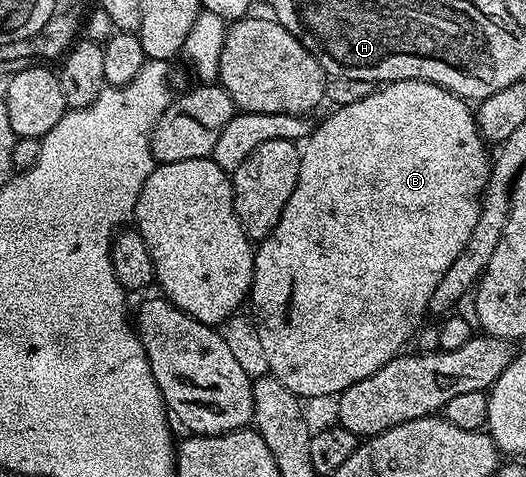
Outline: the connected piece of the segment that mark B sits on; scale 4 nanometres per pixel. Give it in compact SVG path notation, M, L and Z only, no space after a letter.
M419 79L387 83L364 97L364 101L355 101L352 105L344 105L331 112L319 127L317 124L311 130L301 144L296 189L292 189L292 197L288 197L288 205L284 205L284 213L280 213L276 229L272 229L269 237L257 244L254 252L254 280L250 283L248 296L249 306L254 306L252 318L260 333L260 345L264 345L264 357L268 357L269 374L279 379L291 393L306 401L322 399L325 395L341 395L344 389L356 385L356 381L372 377L376 369L392 361L405 348L402 346L415 338L423 322L422 314L427 314L432 289L436 289L444 269L448 269L448 265L460 257L460 249L464 249L476 225L492 162L488 144L478 133L478 121L471 104L435 83Z

